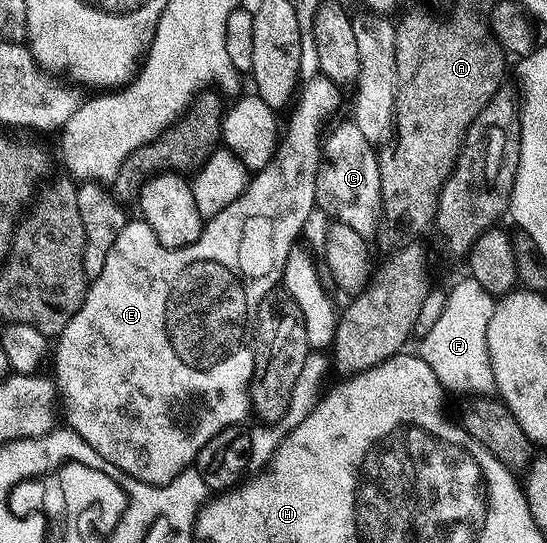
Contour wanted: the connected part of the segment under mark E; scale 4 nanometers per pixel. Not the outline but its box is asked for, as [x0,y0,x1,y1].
[55,77,342,487]

